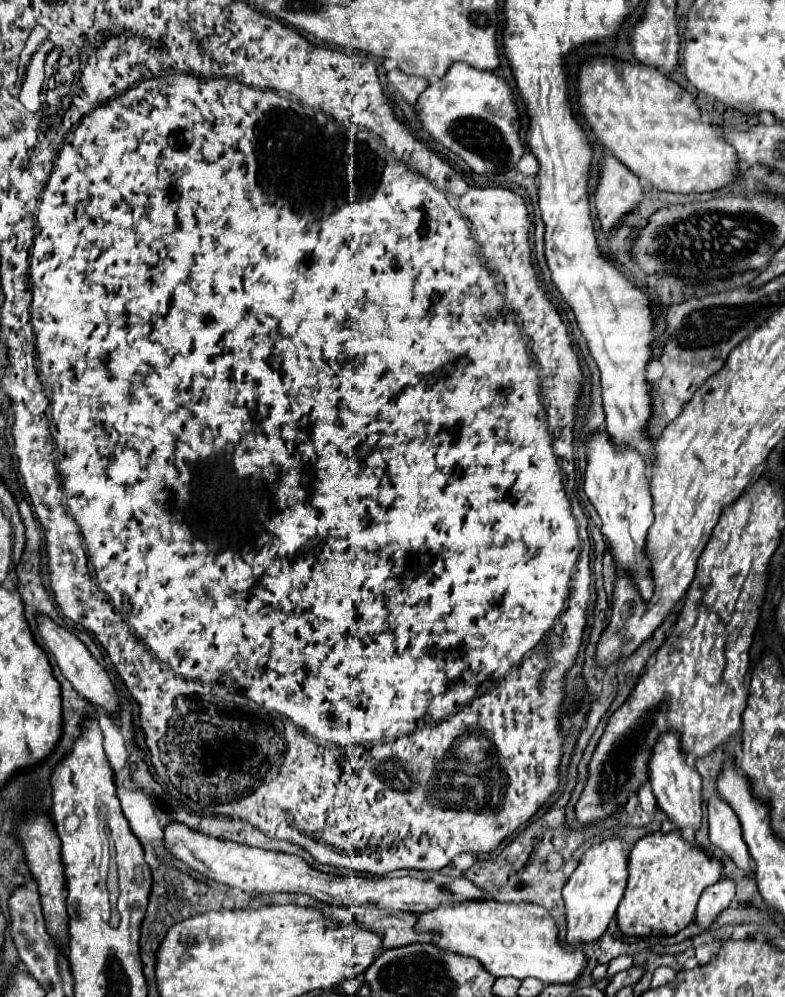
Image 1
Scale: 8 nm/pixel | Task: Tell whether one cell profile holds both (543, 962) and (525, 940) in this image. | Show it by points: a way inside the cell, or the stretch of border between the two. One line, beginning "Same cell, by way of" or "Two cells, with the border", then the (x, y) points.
Same cell, by way of (535, 951)

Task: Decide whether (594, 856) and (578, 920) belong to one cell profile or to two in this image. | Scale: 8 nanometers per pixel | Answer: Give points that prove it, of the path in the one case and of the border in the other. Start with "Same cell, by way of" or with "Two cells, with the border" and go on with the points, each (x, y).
Same cell, by way of (591, 890)

